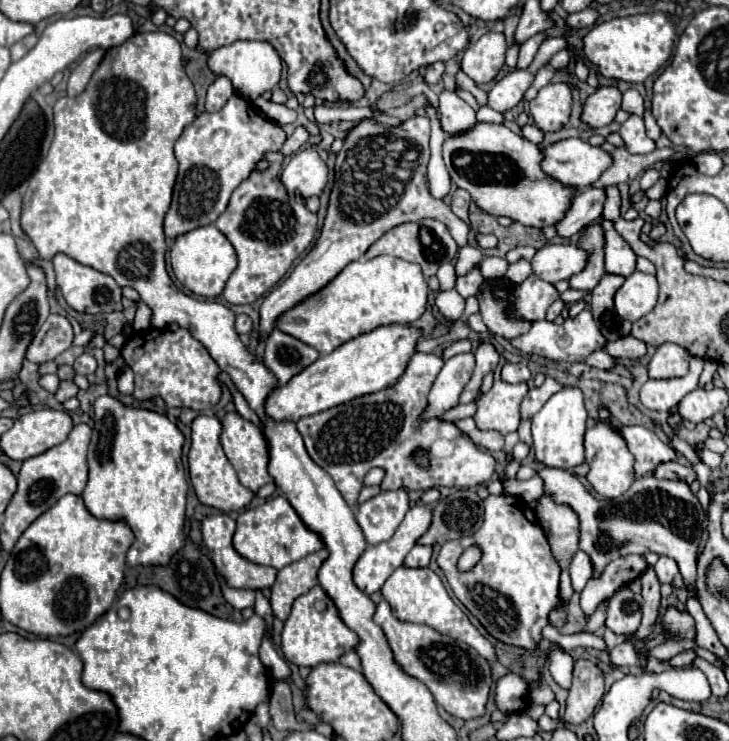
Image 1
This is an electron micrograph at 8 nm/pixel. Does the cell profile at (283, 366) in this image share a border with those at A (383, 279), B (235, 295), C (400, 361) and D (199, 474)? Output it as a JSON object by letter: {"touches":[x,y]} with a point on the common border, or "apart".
{"A":{"touches":[299,339]},"B":"apart","C":{"touches":[299,371]},"D":"apart"}

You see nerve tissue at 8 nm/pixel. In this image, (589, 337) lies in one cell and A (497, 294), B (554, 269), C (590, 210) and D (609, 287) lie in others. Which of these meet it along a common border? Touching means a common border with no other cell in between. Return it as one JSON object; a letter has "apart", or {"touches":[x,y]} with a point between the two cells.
{"A":{"touches":[522,333]},"B":"apart","C":"apart","D":{"touches":[597,324]}}

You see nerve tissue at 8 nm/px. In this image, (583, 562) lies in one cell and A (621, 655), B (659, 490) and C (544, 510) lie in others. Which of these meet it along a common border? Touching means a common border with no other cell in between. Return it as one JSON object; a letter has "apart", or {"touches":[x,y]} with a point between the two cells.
{"A":"apart","B":{"touches":[590,559]},"C":{"touches":[568,571]}}

